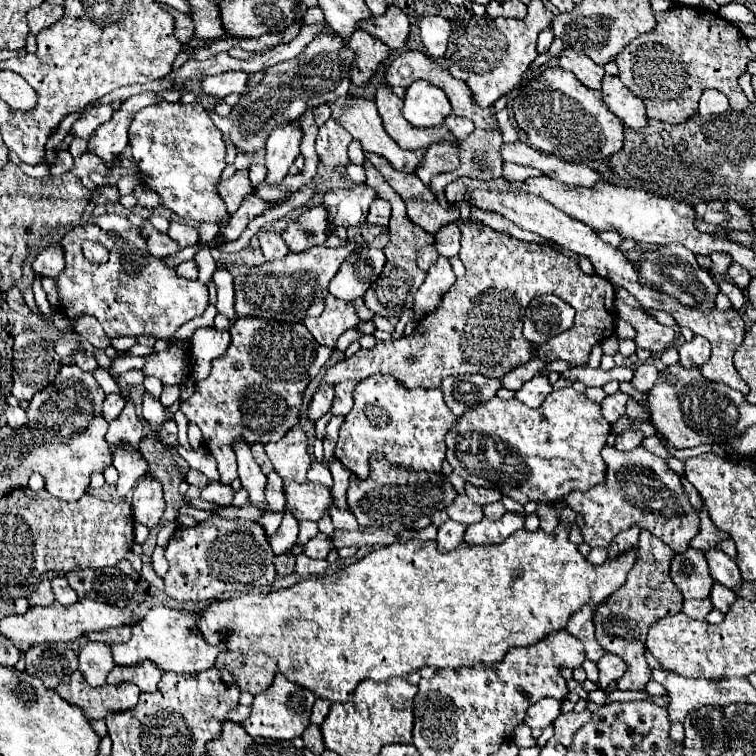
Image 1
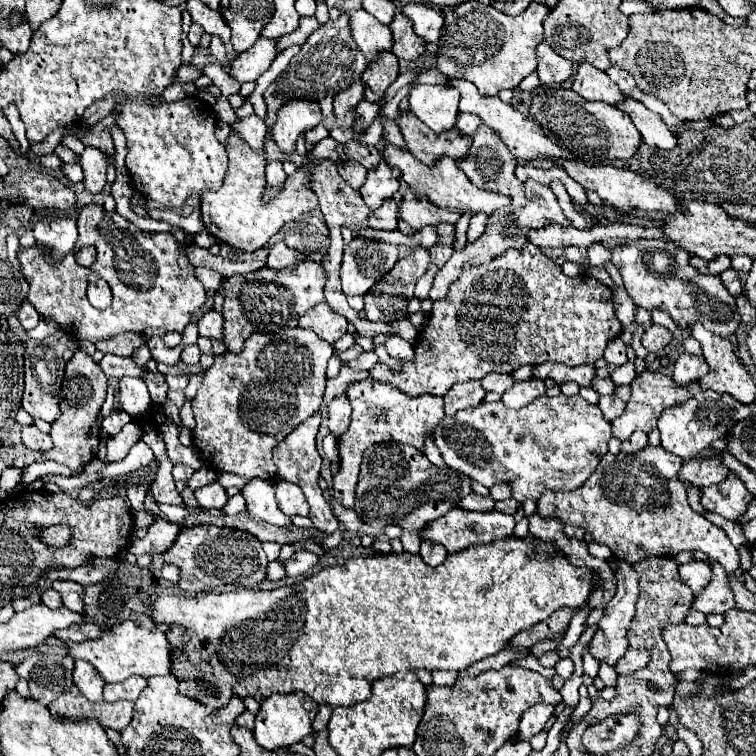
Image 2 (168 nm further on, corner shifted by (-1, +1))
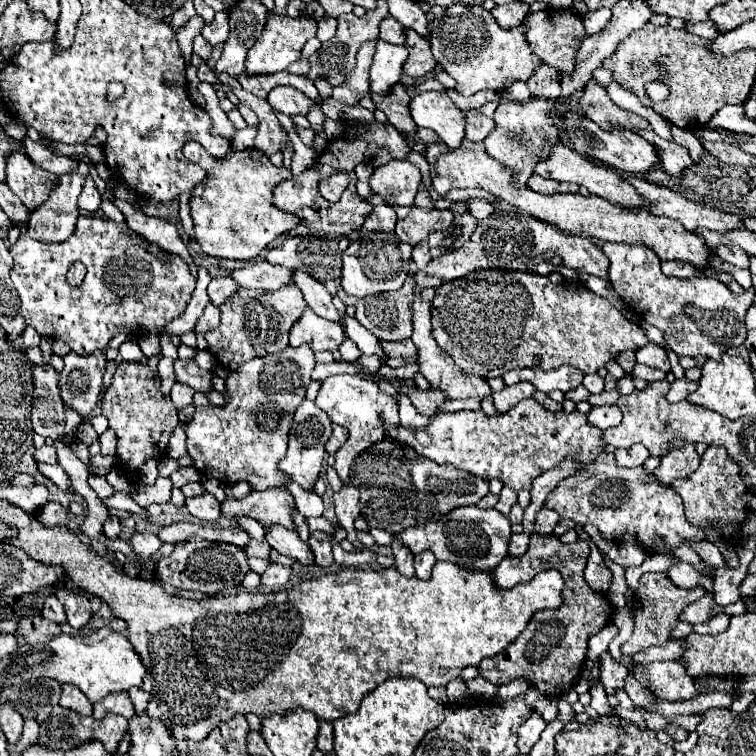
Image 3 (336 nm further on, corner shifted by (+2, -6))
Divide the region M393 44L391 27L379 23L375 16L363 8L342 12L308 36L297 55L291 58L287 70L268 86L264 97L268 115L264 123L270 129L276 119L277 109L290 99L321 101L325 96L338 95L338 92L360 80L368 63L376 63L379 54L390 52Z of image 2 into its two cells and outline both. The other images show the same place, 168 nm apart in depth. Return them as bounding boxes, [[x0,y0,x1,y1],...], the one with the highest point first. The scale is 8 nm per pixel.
[[347,8,394,63],[264,12,368,129]]

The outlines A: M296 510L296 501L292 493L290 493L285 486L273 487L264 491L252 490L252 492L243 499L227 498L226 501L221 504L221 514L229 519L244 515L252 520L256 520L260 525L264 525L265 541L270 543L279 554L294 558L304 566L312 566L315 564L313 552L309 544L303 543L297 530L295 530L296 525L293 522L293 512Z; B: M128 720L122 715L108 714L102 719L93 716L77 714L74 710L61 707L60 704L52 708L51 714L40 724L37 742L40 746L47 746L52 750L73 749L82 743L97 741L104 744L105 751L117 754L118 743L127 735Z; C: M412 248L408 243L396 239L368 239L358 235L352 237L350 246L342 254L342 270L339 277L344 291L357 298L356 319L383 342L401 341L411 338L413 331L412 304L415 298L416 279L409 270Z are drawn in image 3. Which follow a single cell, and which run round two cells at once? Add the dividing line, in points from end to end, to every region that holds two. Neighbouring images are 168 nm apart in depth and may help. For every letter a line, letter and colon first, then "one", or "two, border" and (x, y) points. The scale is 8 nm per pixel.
A: two, border (264, 526), (277, 523), (294, 530)
B: one
C: two, border (410, 272), (398, 288), (363, 296), (357, 300)

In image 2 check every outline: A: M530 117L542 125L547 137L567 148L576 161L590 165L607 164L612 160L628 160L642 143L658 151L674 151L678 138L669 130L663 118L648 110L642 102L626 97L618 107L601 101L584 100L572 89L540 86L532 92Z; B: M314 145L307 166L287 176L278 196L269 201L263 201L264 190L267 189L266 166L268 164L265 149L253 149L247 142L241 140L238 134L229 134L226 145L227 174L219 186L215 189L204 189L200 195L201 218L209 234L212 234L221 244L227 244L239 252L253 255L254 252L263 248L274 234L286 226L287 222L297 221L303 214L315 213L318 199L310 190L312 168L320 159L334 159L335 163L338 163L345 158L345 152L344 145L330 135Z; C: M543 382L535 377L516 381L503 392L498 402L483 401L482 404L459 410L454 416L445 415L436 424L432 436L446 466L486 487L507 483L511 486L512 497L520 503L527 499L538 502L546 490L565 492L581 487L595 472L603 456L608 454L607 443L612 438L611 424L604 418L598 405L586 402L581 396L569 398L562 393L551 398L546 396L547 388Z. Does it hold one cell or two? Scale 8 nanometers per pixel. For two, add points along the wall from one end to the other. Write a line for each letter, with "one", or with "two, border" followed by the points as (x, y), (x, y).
A: two, border (617, 107), (628, 115), (644, 142)
B: one
C: two, border (544, 395), (539, 395), (516, 409), (508, 407), (499, 401)

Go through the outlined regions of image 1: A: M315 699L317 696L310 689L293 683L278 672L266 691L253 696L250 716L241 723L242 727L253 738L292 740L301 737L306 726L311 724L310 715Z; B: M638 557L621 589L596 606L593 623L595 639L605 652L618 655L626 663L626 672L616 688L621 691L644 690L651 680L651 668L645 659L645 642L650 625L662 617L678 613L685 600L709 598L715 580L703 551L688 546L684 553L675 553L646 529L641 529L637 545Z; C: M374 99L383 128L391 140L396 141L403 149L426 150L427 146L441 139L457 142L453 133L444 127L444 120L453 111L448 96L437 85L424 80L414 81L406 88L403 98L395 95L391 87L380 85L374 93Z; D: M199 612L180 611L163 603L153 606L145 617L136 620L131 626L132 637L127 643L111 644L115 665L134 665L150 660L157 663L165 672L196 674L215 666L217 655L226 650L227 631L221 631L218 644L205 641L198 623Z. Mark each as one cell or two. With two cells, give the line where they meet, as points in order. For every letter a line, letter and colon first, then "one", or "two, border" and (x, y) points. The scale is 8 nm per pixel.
A: one
B: two, border (675, 553), (669, 562), (668, 575), (671, 582), (685, 599)
C: two, border (403, 98), (401, 114), (410, 123), (419, 127), (432, 127), (442, 124)
D: one

